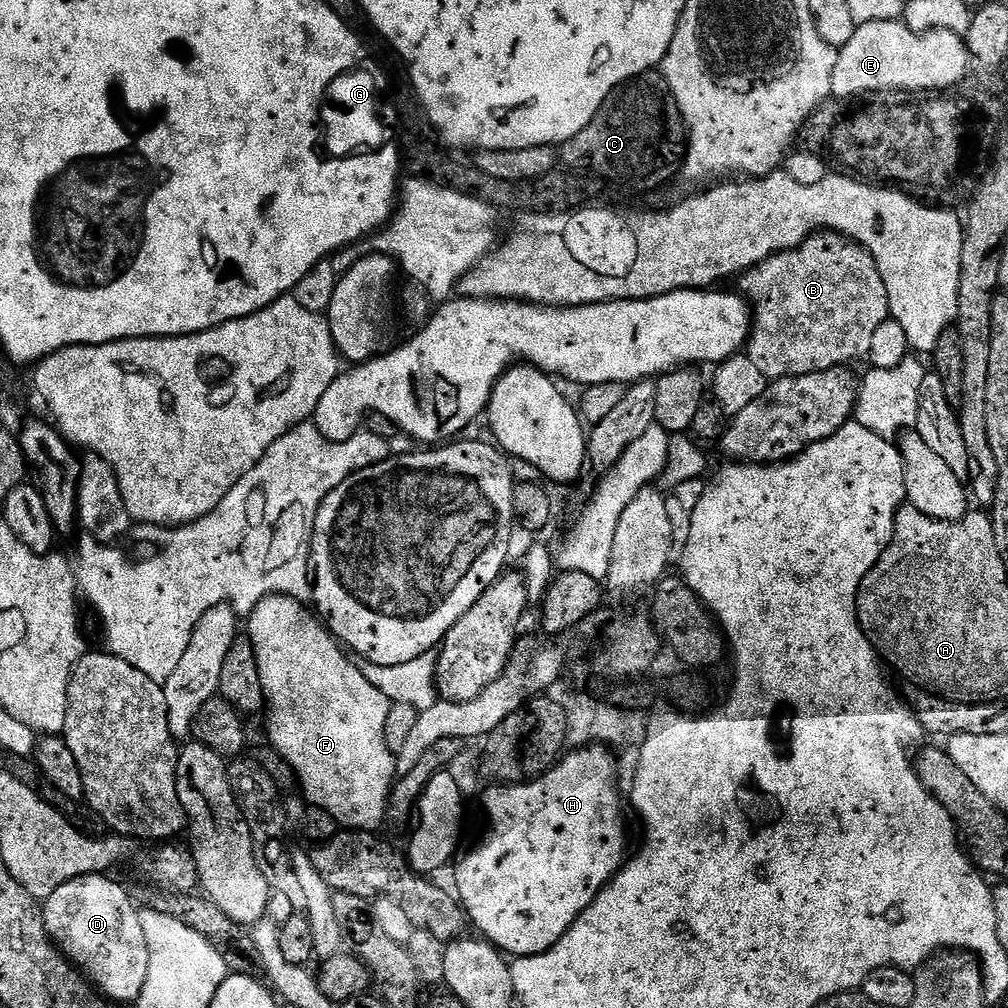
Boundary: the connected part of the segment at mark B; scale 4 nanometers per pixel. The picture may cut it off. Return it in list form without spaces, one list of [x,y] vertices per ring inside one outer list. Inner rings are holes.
[[[814,232],[797,248],[775,252],[770,258],[748,269],[739,280],[739,291],[751,297],[754,304],[756,299],[757,304],[746,355],[757,364],[762,374],[768,376],[769,381],[780,380],[783,376],[801,376],[814,374],[818,370],[852,366],[855,360],[863,361],[874,343],[878,326],[890,319],[888,287],[878,262],[864,245],[841,232]]]

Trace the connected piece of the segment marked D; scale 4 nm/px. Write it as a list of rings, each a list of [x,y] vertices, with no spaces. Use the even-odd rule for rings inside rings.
[[[79,876],[58,886],[48,896],[44,920],[64,955],[87,973],[103,995],[117,1002],[136,1000],[143,992],[145,995],[154,972],[153,941],[140,913],[141,905],[136,905],[131,894],[110,877]]]

